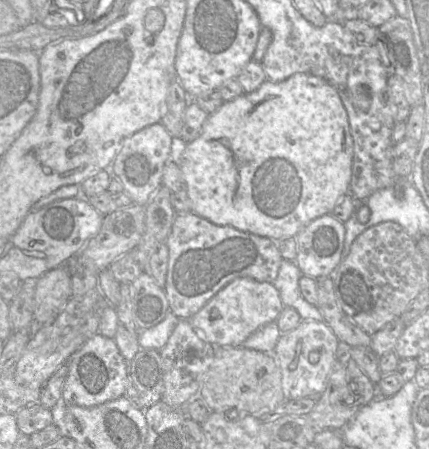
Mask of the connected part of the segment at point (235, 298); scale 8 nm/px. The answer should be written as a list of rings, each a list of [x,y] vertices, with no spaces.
[[[250,277],[232,280],[188,320],[215,347],[239,347],[257,329],[276,321],[284,305],[275,286]]]

